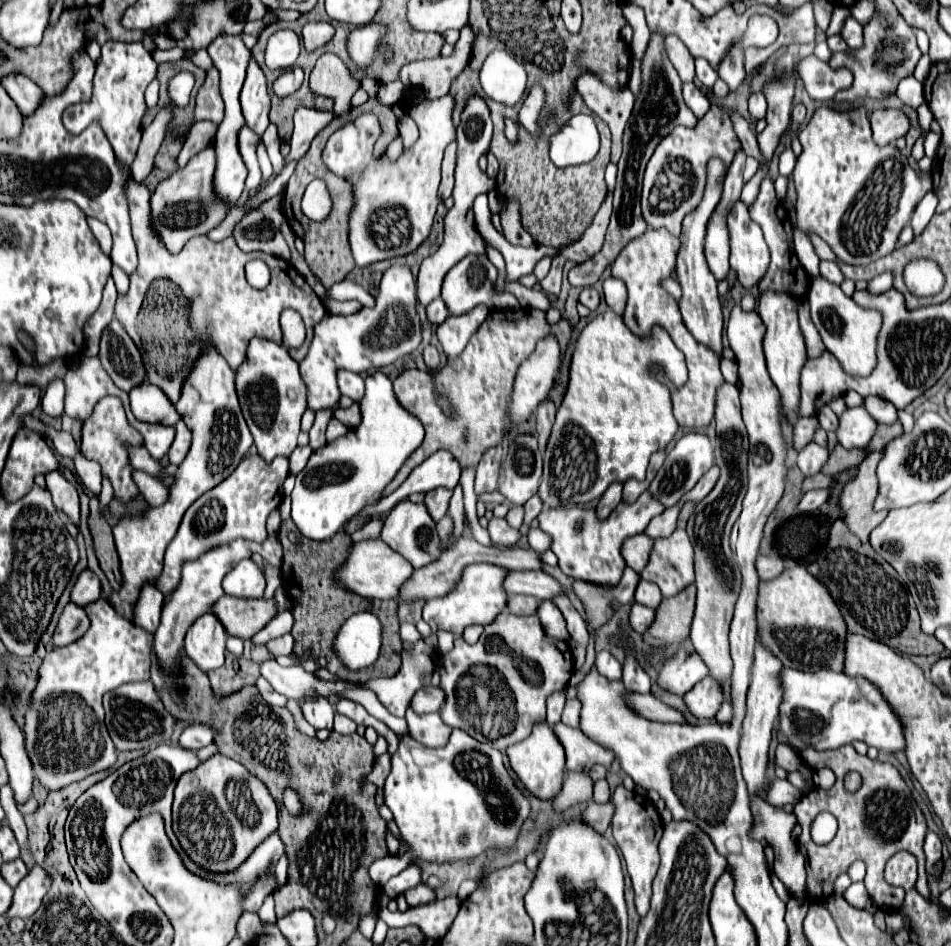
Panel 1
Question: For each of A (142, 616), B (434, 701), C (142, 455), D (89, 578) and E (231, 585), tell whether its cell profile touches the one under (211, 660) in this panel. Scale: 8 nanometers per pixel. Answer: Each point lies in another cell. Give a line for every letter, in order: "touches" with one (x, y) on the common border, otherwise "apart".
A: apart
B: apart
C: apart
D: apart
E: apart

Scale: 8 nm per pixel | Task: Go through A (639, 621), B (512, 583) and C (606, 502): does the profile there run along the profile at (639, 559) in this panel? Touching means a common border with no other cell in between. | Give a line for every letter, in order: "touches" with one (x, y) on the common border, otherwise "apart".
A: apart
B: apart
C: apart

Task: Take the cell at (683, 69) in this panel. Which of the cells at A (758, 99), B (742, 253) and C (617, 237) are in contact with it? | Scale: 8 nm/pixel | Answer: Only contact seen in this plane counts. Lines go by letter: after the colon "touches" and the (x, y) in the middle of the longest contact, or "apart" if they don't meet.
A: apart
B: apart
C: touches (671, 62)

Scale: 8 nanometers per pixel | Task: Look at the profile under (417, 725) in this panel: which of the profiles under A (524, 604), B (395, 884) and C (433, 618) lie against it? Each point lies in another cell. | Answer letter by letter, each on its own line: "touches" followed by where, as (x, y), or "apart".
A: apart
B: apart
C: apart

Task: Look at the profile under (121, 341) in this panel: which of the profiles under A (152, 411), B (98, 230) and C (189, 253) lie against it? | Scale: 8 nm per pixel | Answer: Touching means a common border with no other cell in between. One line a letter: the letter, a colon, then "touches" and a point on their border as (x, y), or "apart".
A: touches (137, 384)
B: apart
C: touches (126, 331)

